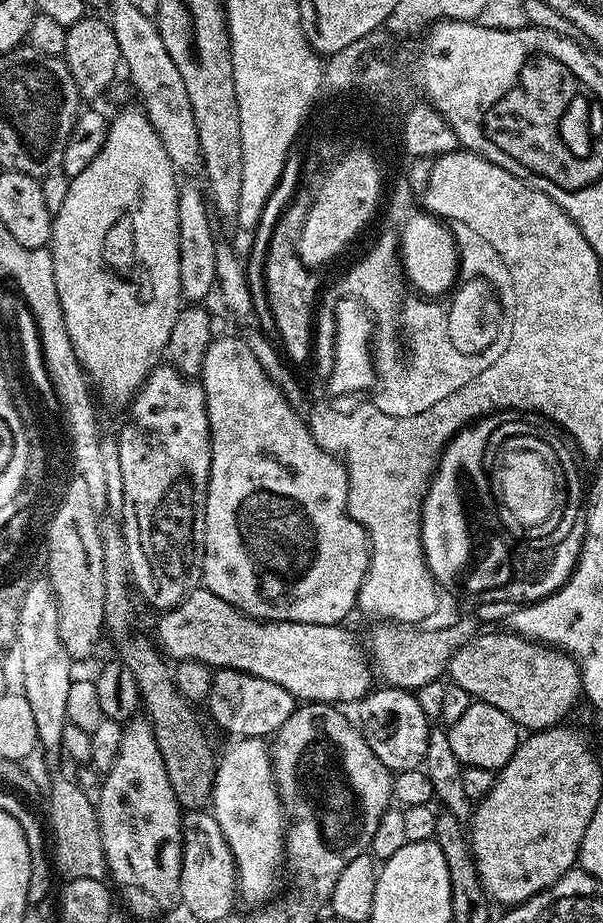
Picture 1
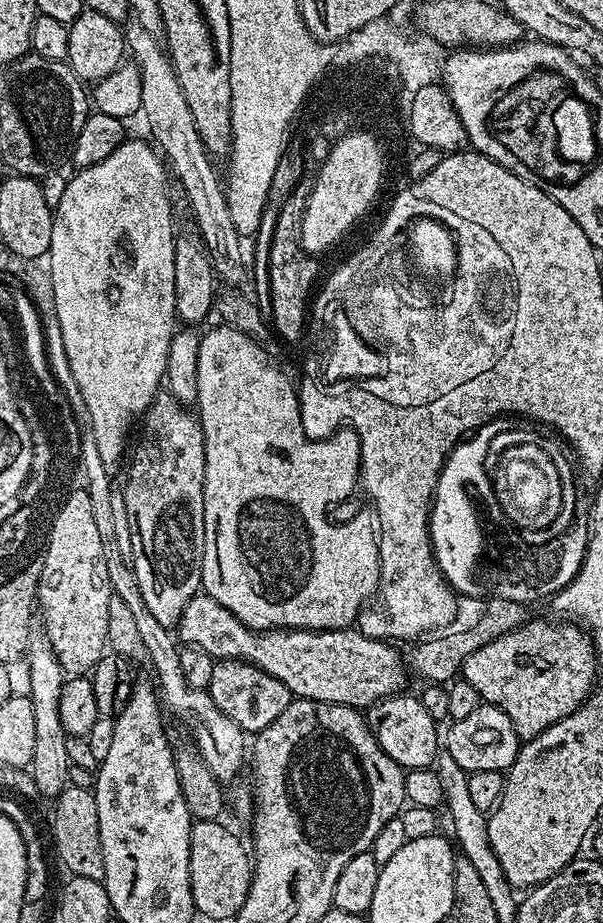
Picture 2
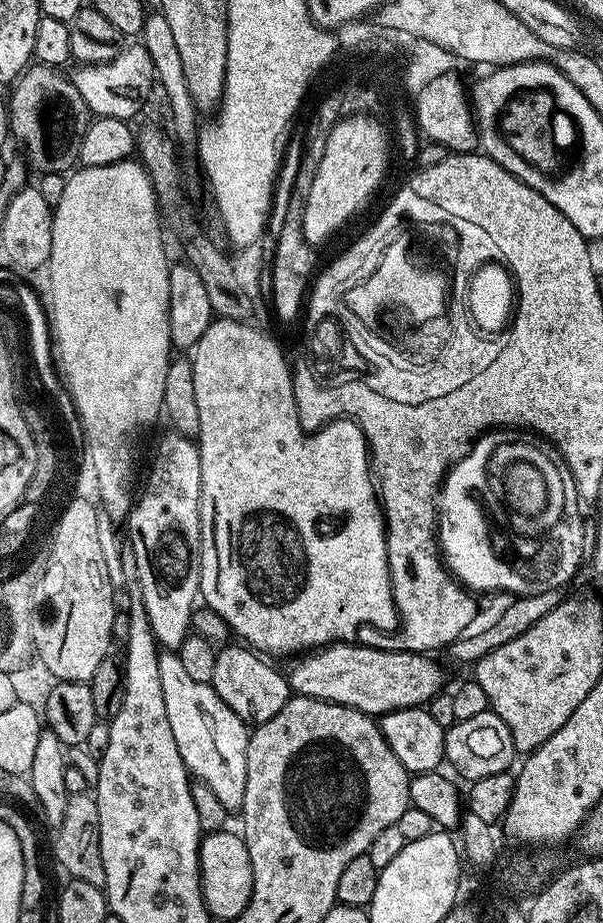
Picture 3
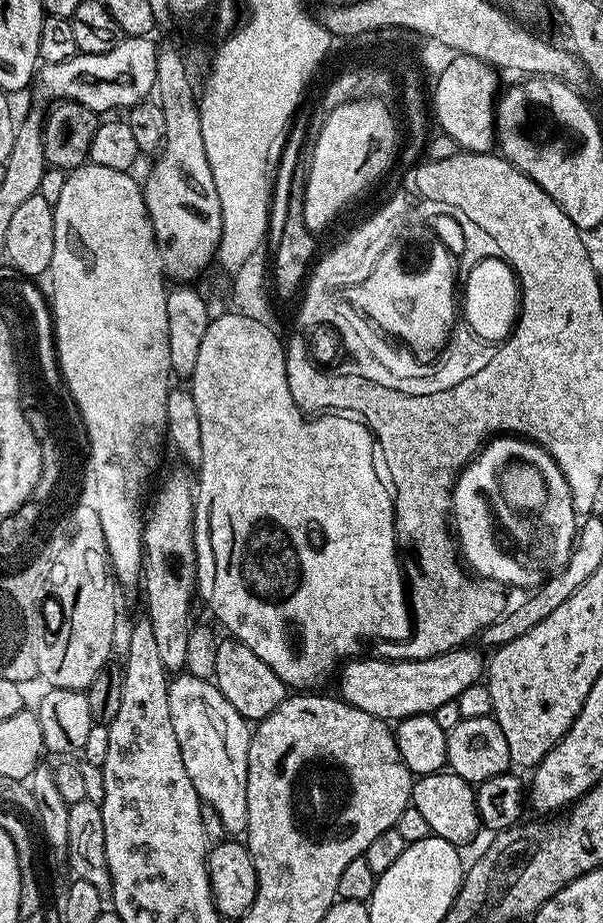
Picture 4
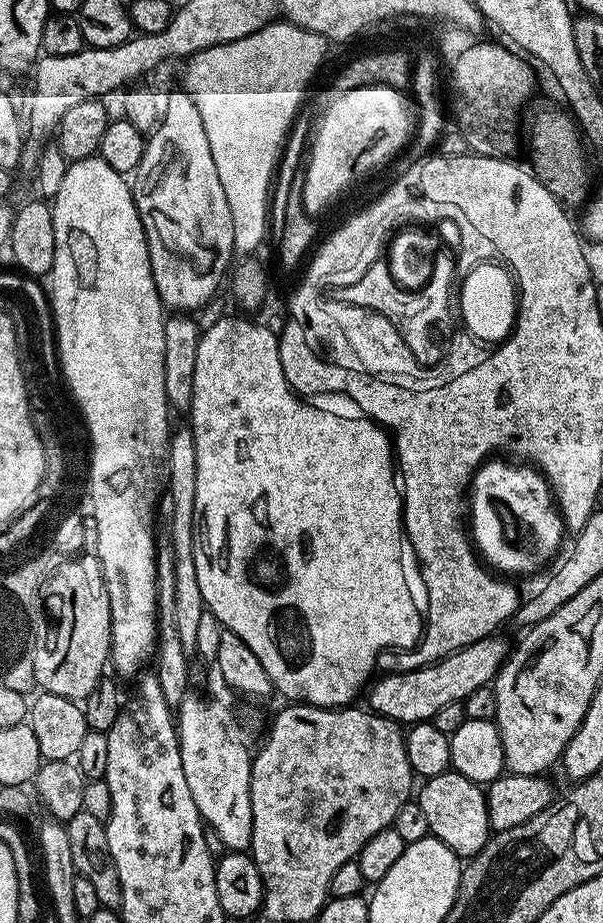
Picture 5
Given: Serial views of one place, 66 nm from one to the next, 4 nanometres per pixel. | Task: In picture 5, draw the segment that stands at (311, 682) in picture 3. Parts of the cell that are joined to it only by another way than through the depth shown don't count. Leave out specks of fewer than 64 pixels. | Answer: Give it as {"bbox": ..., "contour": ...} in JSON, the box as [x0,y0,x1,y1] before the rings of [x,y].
{"bbox":[367,634,510,726],"contour":[[[493,634],[442,658],[437,664],[409,672],[390,672],[371,681],[367,707],[377,716],[395,720],[401,726],[431,722],[442,706],[459,704],[474,690],[489,687],[508,659],[510,644]]]}

